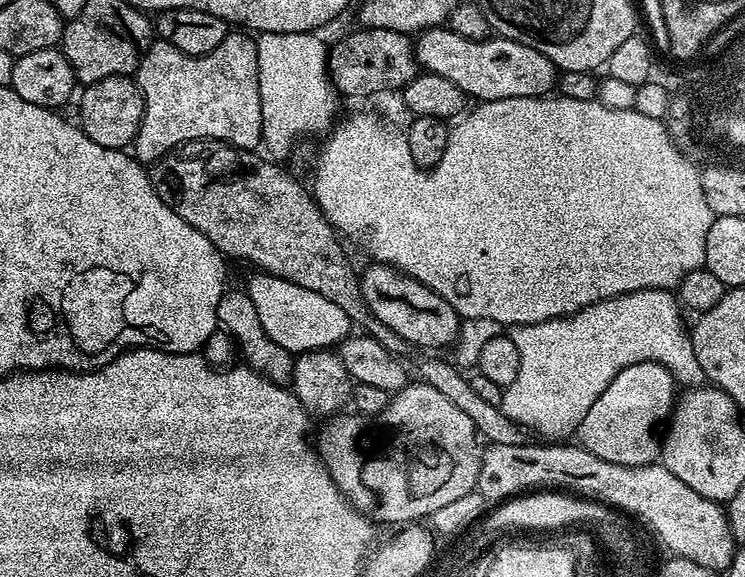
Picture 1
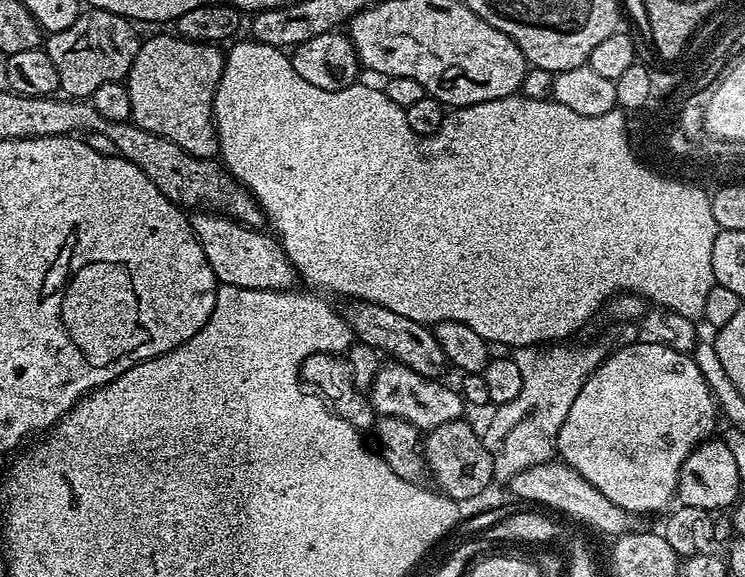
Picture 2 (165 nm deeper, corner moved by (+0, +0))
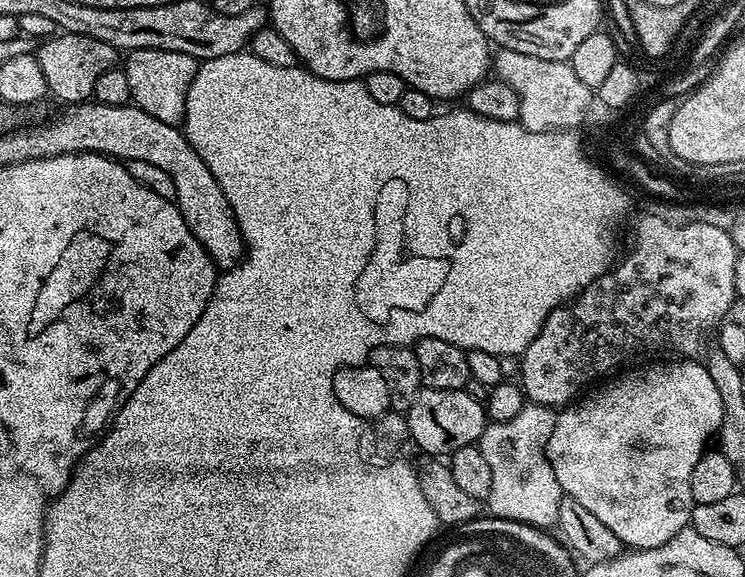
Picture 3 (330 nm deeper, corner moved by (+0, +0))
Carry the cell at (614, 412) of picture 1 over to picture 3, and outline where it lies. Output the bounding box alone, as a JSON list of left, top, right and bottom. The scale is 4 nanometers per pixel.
[544,358,722,550]

